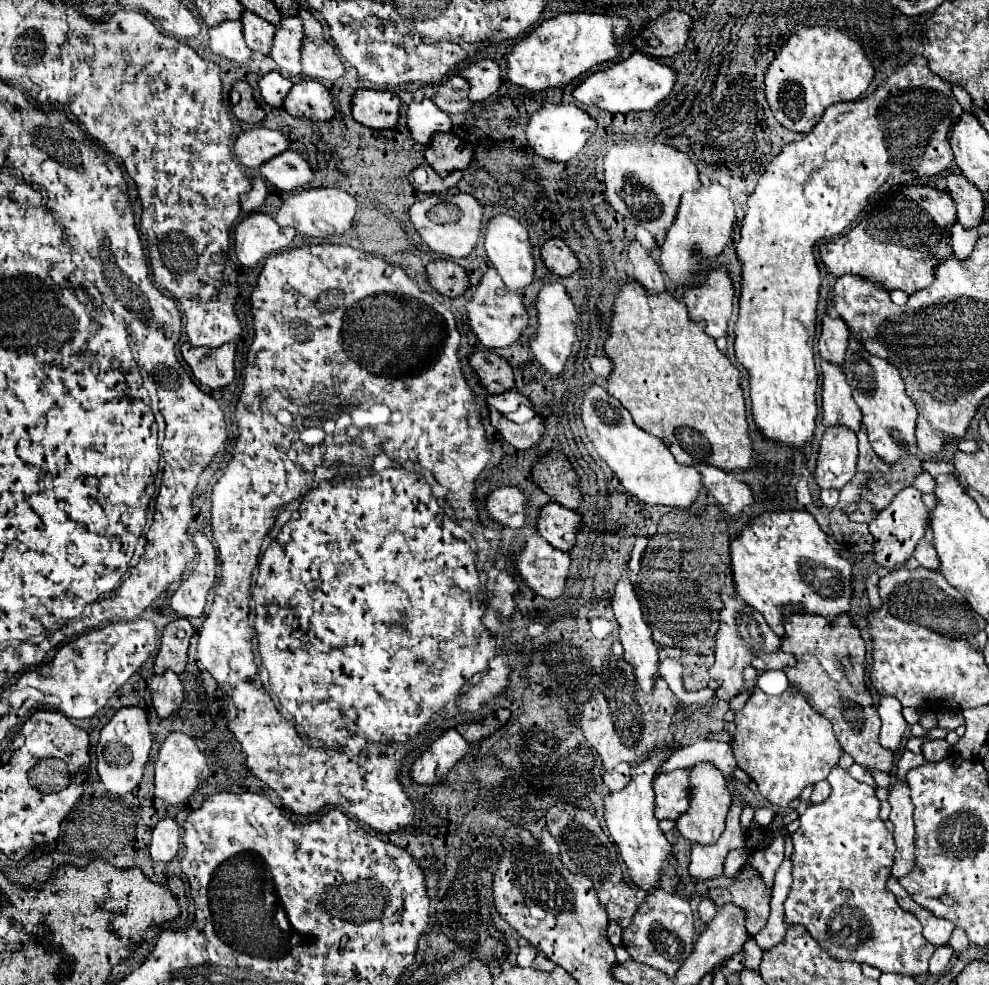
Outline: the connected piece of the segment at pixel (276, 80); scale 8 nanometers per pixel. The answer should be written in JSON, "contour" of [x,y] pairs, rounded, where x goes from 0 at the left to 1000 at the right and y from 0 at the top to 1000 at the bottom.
{"contour":[[[274,72],[262,80],[264,98],[268,101],[268,105],[272,105],[274,109],[280,109],[280,111],[286,109],[288,96],[292,94],[294,88],[296,88],[296,84],[290,78],[286,78],[282,72]]]}

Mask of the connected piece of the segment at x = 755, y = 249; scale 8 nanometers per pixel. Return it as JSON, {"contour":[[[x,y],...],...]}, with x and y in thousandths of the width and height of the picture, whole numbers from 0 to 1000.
{"contour":[[[925,56],[879,98],[836,109],[830,123],[816,137],[812,137],[812,141],[794,147],[767,180],[751,220],[749,243],[743,247],[743,259],[749,267],[743,360],[747,371],[757,377],[761,425],[776,446],[812,454],[820,448],[824,438],[826,375],[822,348],[830,293],[830,277],[822,259],[824,249],[830,243],[844,243],[852,239],[862,222],[878,209],[881,200],[885,202],[887,198],[929,180],[960,174],[964,165],[960,133],[972,117],[974,111],[964,96],[964,86],[947,80],[947,76],[939,72],[935,58]]]}

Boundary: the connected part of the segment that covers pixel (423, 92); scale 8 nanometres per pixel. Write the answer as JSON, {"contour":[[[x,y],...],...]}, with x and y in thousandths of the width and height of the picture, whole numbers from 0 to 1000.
{"contour":[[[456,76],[452,84],[446,84],[442,88],[428,88],[420,92],[418,98],[420,103],[436,101],[450,115],[468,115],[478,109],[478,103],[474,101],[474,84],[464,76]]]}

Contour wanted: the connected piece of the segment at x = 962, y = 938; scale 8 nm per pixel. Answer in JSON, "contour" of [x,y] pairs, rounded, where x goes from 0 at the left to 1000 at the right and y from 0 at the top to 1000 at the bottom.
{"contour":[[[968,941],[968,943],[964,945],[964,951],[962,951],[960,959],[966,963],[966,968],[974,968],[974,965],[980,963],[980,953],[978,953],[978,949]]]}

